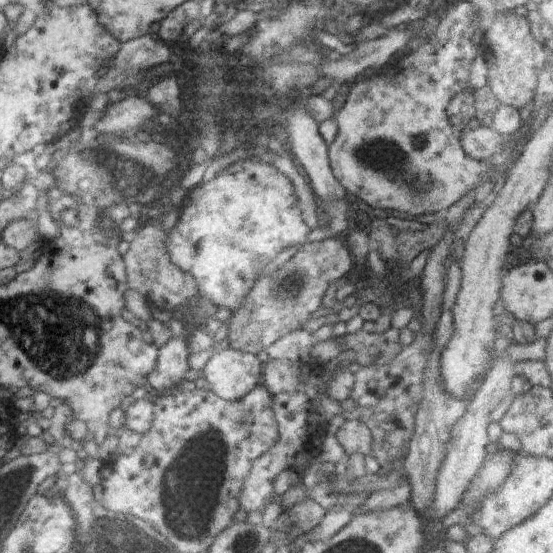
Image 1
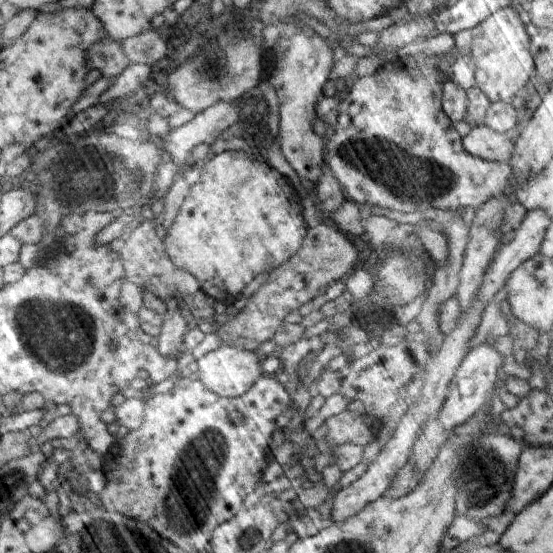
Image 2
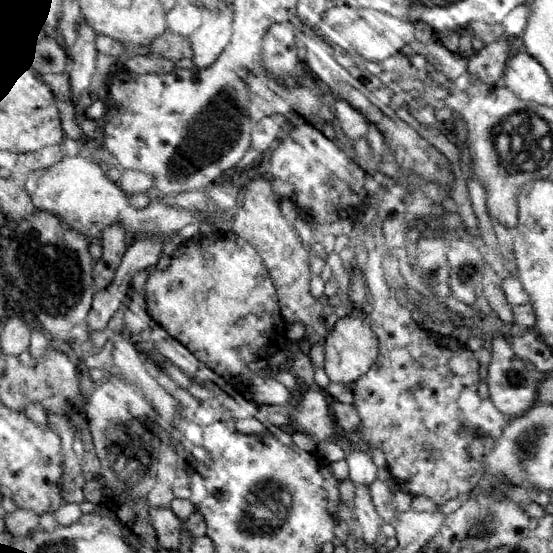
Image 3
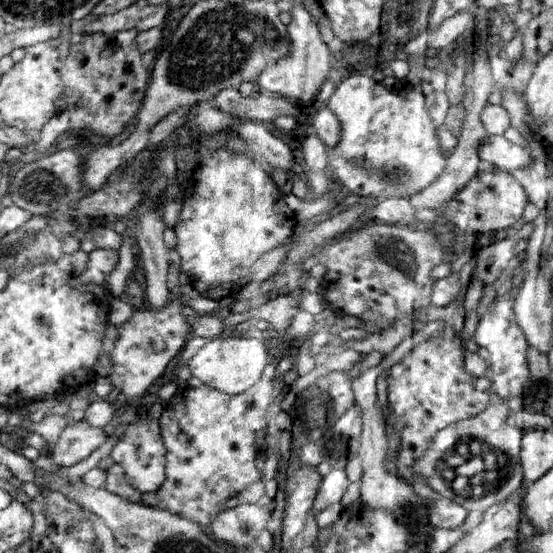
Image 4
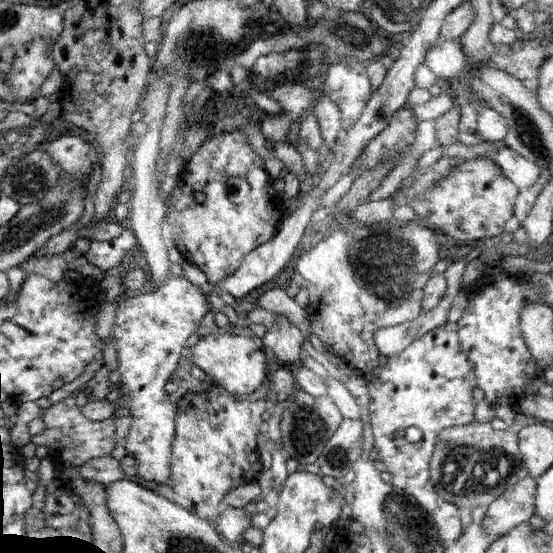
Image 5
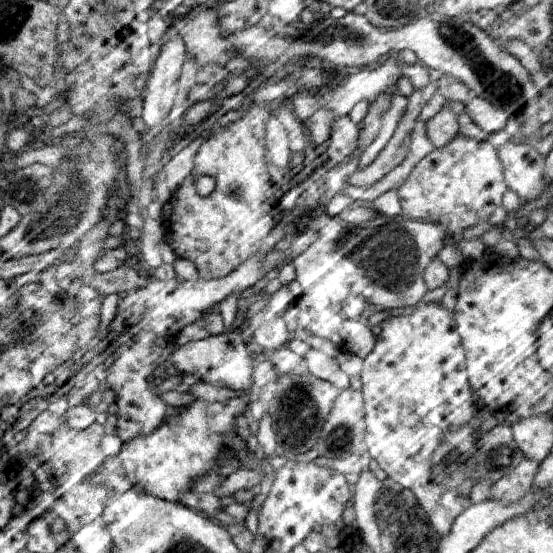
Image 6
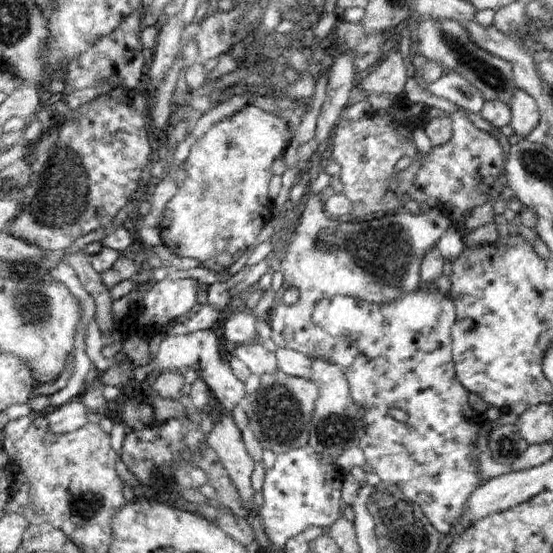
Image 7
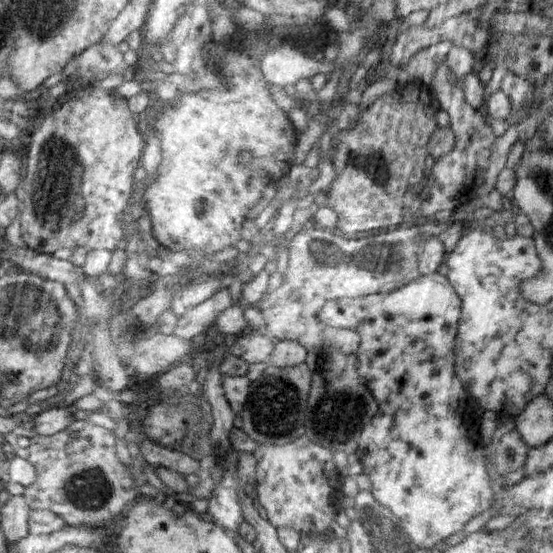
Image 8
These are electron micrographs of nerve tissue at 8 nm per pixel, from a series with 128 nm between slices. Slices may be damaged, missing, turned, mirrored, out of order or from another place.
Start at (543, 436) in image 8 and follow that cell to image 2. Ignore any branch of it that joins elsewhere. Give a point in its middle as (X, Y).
(538, 467)

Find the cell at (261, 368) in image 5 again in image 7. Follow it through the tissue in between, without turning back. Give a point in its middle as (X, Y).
(200, 350)

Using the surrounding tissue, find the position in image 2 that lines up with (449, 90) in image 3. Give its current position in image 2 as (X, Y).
(504, 389)

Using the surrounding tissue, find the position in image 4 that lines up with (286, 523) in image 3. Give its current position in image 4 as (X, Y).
(40, 352)

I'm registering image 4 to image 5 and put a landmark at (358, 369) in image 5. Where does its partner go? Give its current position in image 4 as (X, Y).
(367, 335)

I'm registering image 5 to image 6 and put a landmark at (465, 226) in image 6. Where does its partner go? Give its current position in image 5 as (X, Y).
(470, 227)

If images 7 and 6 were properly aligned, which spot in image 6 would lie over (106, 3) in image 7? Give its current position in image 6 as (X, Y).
(102, 0)

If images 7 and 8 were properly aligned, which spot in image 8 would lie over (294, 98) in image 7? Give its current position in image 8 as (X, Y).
(292, 99)

